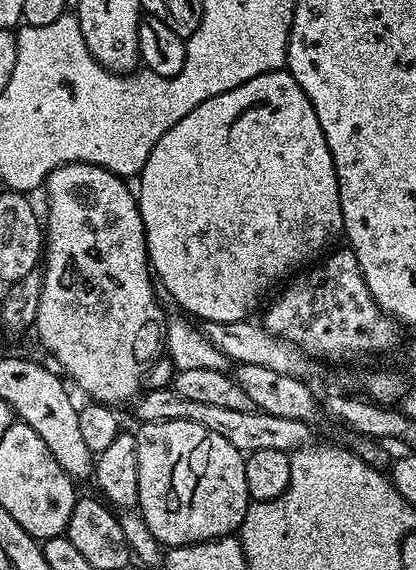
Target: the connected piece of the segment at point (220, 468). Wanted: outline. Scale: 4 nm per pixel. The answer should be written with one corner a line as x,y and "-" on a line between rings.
165,420
144,422
135,434
137,444
137,488
139,489
138,513
143,515
149,532
164,547
192,546
195,542
211,542
214,538
226,538
238,531
245,520
245,512
251,502
249,488
245,484
245,455
233,448
225,436
209,432
201,424
189,420

